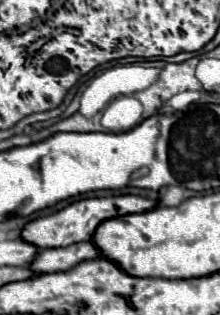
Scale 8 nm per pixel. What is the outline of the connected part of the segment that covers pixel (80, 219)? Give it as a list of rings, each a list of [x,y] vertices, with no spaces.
[[[124,194],[124,196],[104,196],[104,198],[84,198],[78,202],[68,204],[66,208],[50,214],[50,216],[42,216],[36,220],[30,220],[28,224],[22,226],[22,240],[28,244],[34,244],[38,248],[58,248],[58,246],[70,246],[76,242],[84,242],[90,240],[96,226],[108,218],[116,218],[116,216],[124,216],[124,214],[136,214],[136,212],[146,212],[150,208],[154,208],[156,202],[142,198],[142,196],[132,196],[132,194]]]

